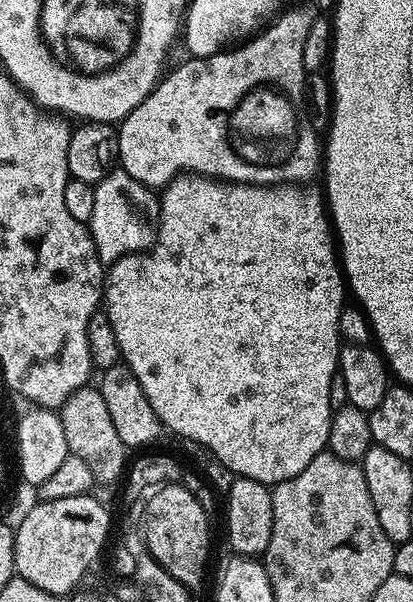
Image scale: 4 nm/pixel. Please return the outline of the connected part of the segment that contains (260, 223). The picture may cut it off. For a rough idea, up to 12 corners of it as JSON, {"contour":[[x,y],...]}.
{"contour":[[179,174],[104,276],[152,410],[235,477],[329,442],[324,196]]}

